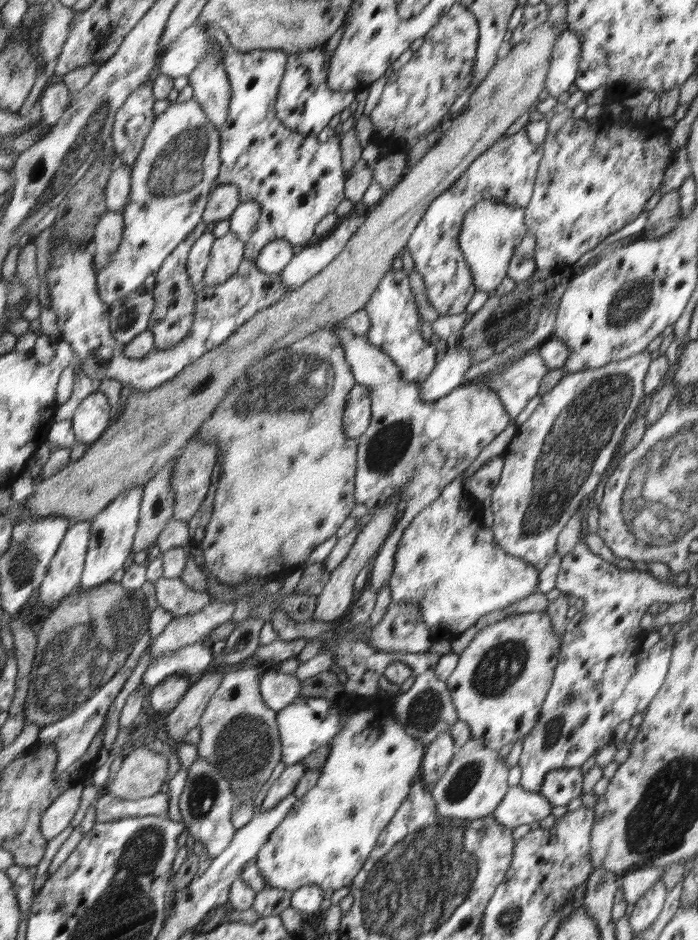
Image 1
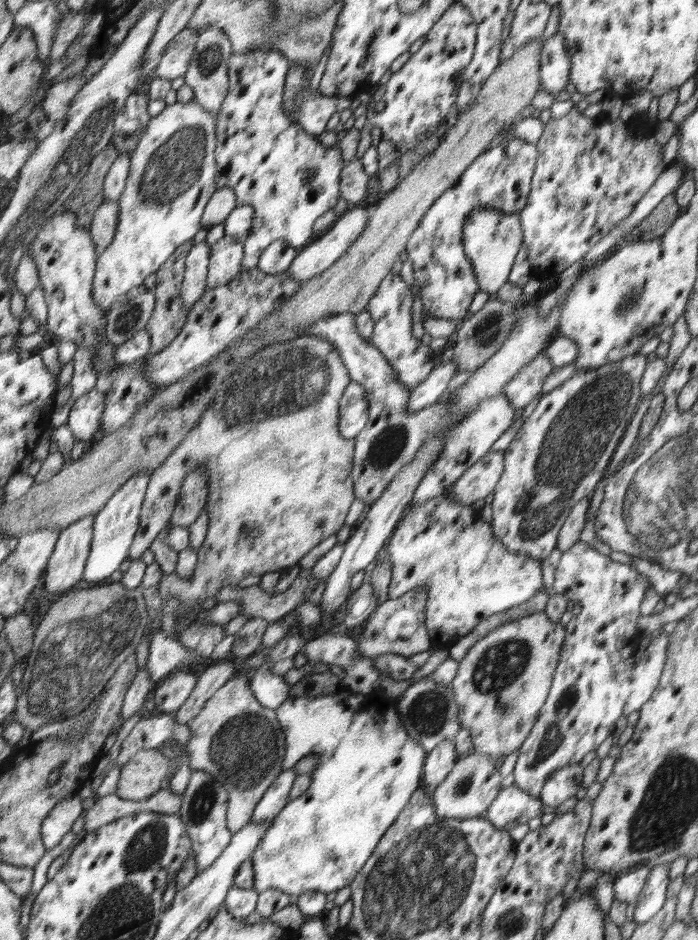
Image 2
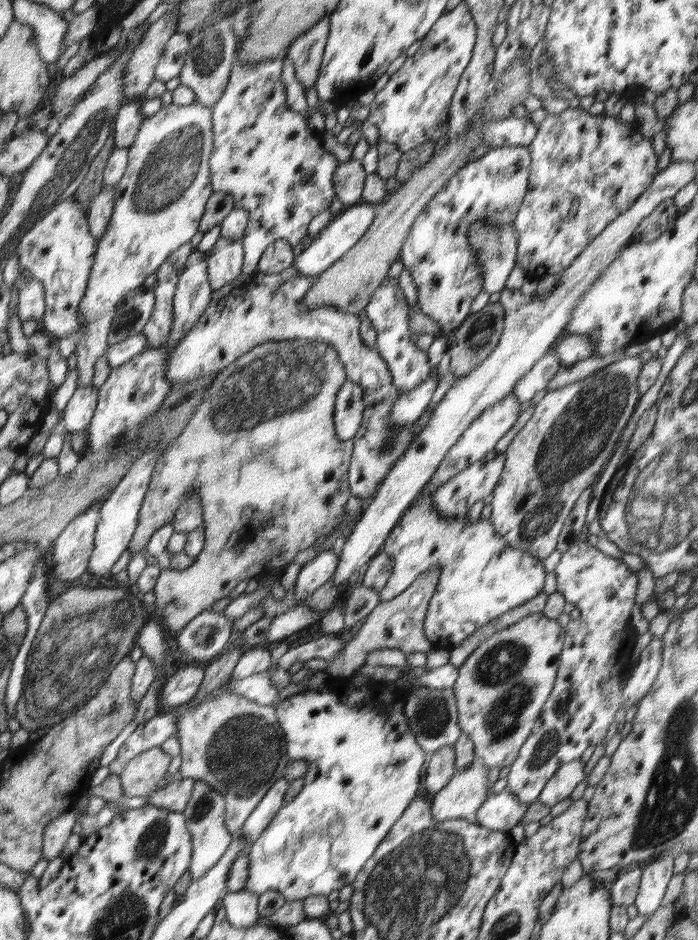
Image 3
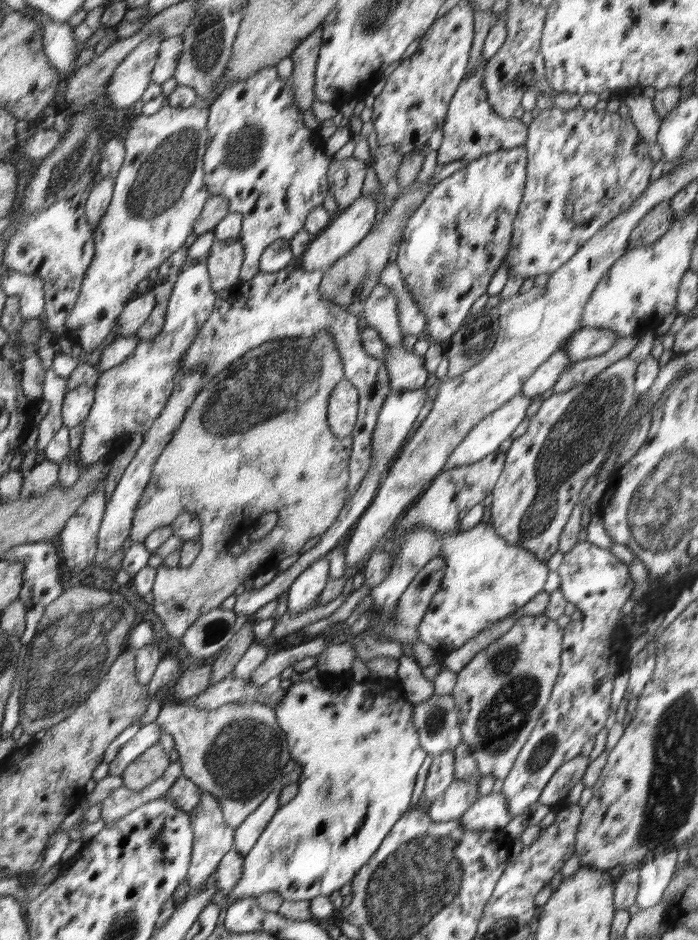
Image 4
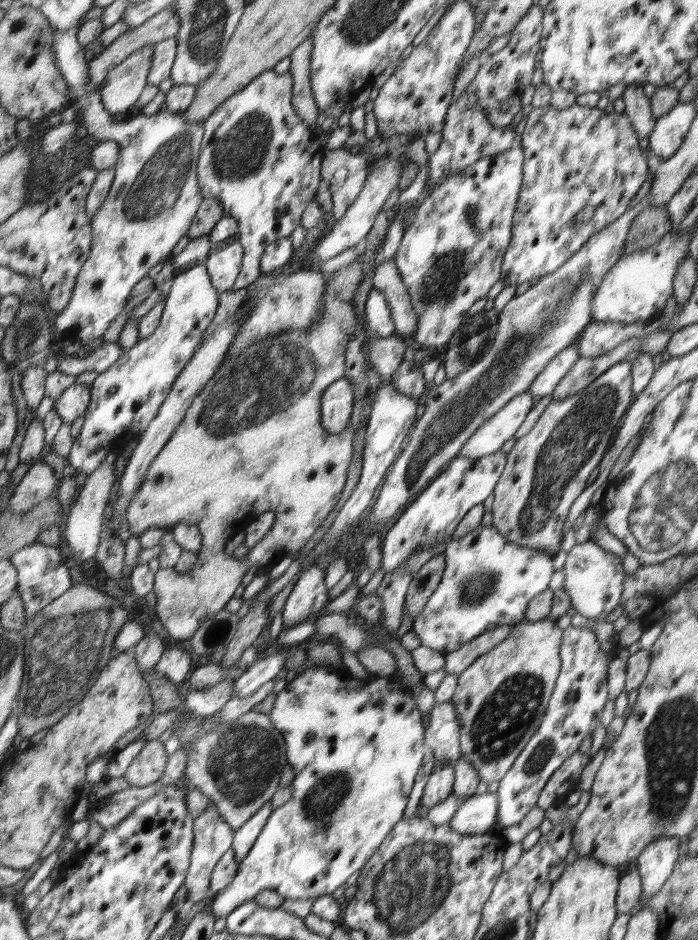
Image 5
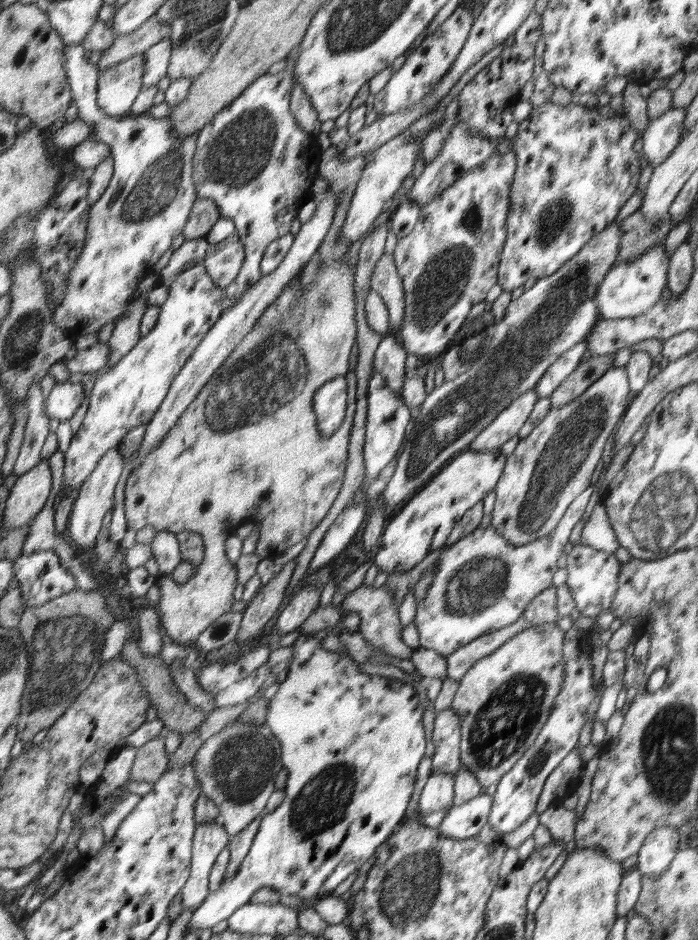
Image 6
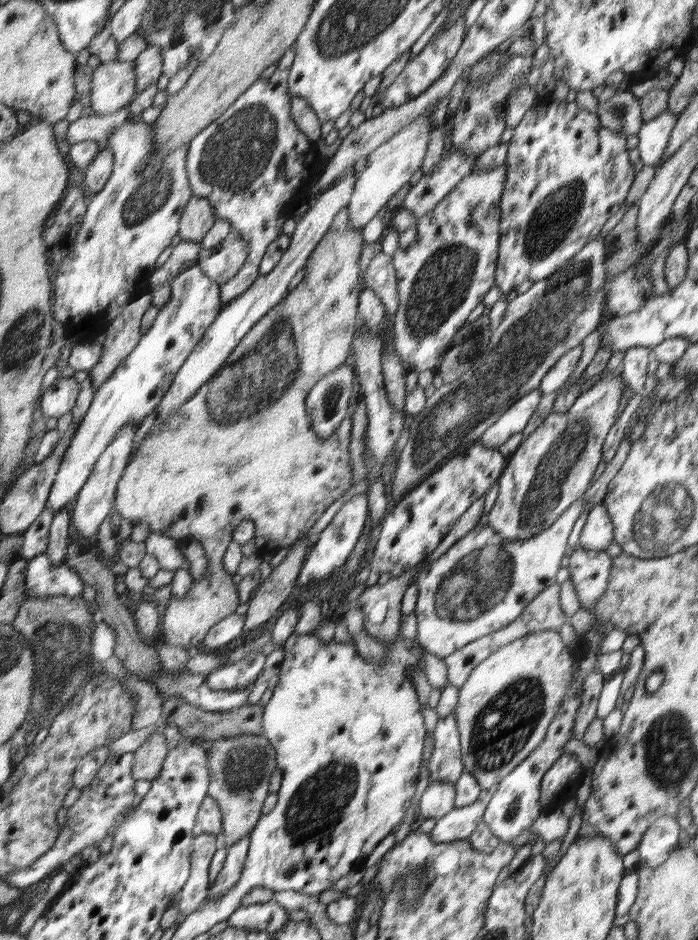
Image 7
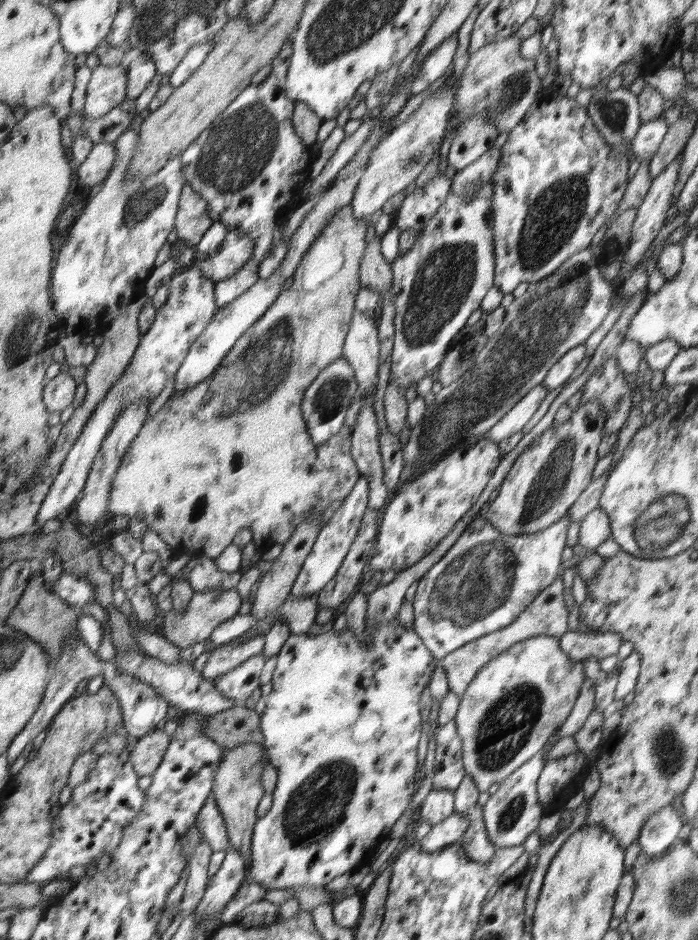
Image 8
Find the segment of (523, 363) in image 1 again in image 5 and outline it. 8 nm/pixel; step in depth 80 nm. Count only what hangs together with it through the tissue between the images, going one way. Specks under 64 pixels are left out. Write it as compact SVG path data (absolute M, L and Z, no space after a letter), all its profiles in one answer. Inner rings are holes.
M575 345L562 350L536 376L527 390L532 396L548 396L552 394L556 385L570 372L574 363L579 359L578 348Z

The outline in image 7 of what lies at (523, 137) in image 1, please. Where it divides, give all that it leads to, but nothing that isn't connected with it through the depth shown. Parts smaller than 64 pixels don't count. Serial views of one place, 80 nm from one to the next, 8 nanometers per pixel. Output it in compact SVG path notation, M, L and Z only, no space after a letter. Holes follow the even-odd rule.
M505 164L500 165L498 168L491 168L490 170L479 170L479 172L472 172L466 175L426 216L423 216L417 222L417 236L416 241L410 243L408 247L402 249L397 248L393 254L393 265L396 270L396 279L398 282L398 312L394 316L394 351L398 352L398 359L405 367L405 376L409 372L416 372L420 374L425 370L433 369L440 362L448 350L448 345L452 342L454 335L466 323L474 308L483 303L483 299L490 288L495 286L495 273L497 270L497 260L499 255L499 240L500 234L500 197L506 184L506 167Z

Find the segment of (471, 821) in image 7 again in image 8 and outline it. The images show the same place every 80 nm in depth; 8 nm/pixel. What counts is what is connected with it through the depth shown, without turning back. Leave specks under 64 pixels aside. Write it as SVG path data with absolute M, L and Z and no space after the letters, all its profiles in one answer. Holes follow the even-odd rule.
M453 813L440 825L434 825L430 832L422 840L419 840L421 849L424 852L434 852L439 848L460 842L462 834L468 830L468 822L470 822L468 821L468 817Z

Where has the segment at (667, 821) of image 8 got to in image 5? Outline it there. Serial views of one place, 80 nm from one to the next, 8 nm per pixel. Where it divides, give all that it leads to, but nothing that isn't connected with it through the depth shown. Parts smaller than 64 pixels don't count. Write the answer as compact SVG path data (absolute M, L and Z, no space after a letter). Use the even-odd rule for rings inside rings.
M658 838L637 856L637 870L641 876L640 903L648 902L666 884L680 856L678 844L679 838Z

